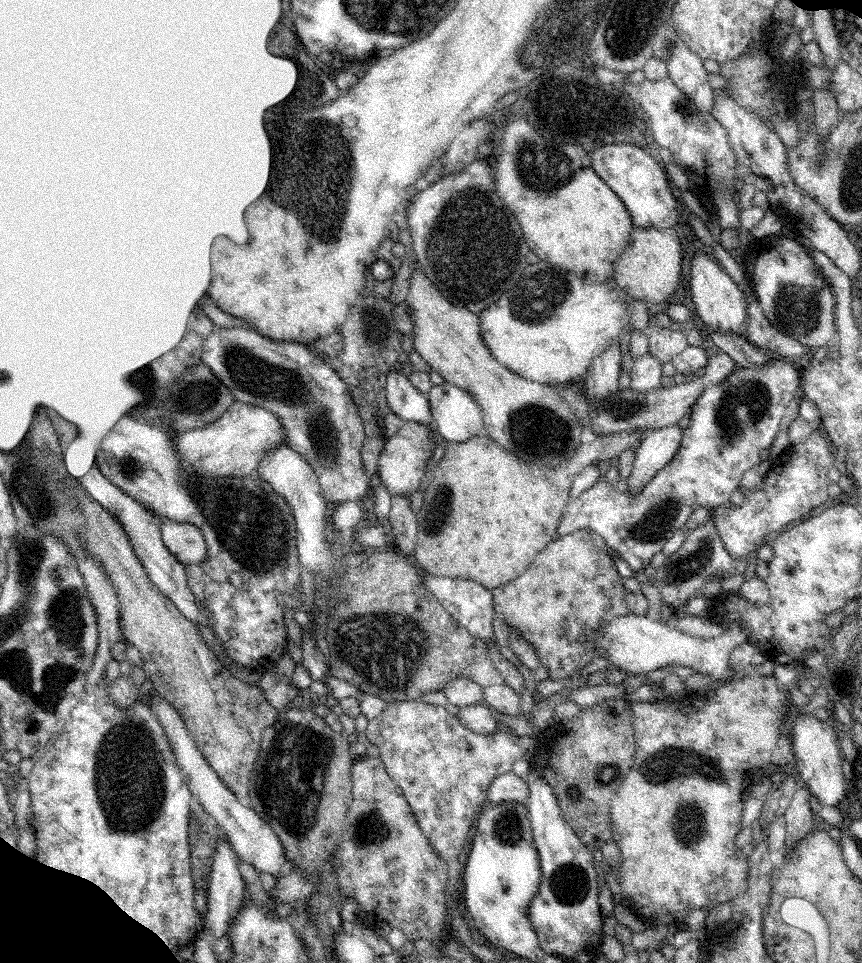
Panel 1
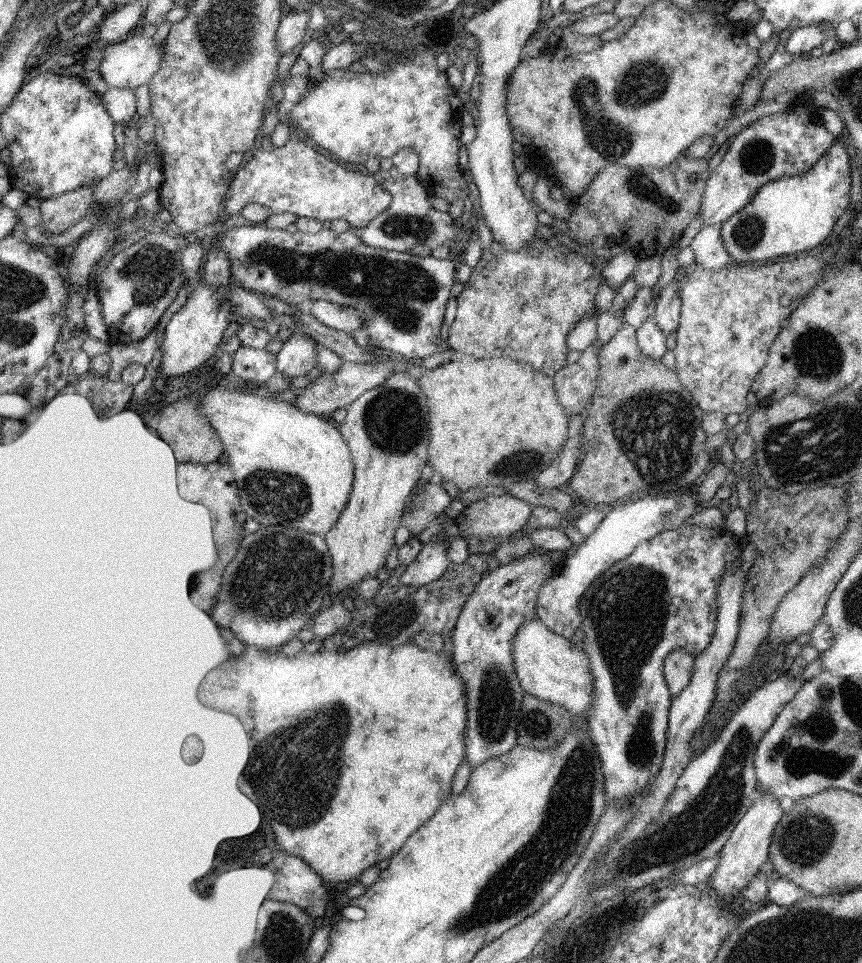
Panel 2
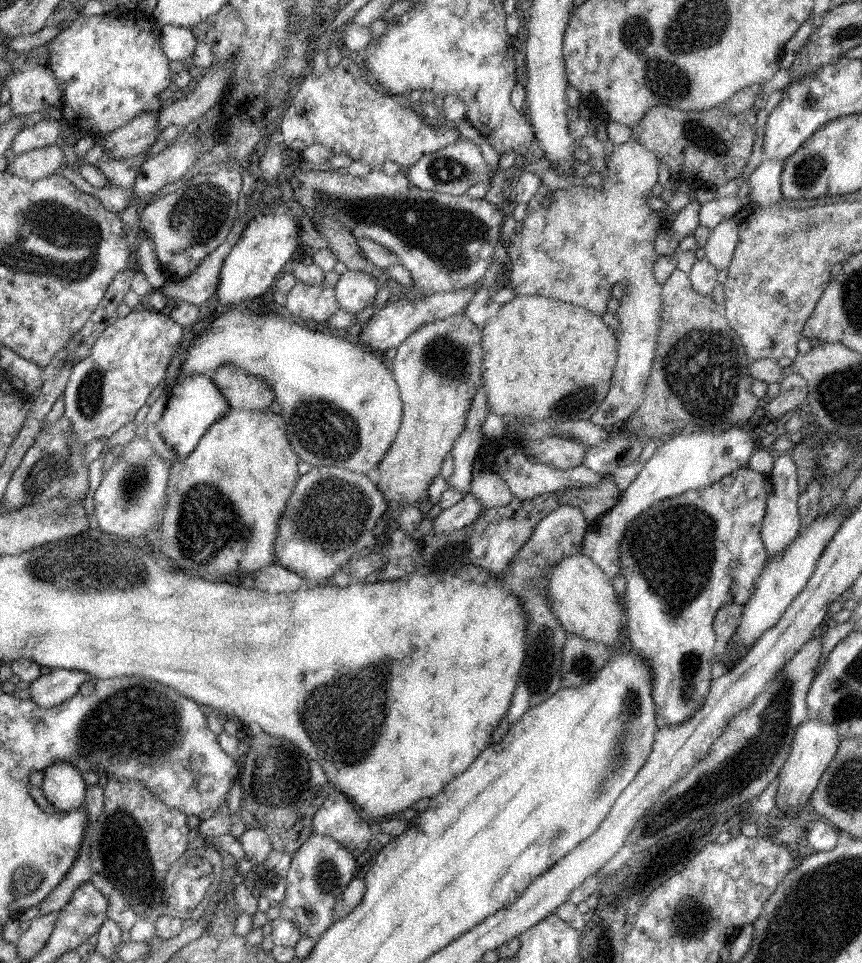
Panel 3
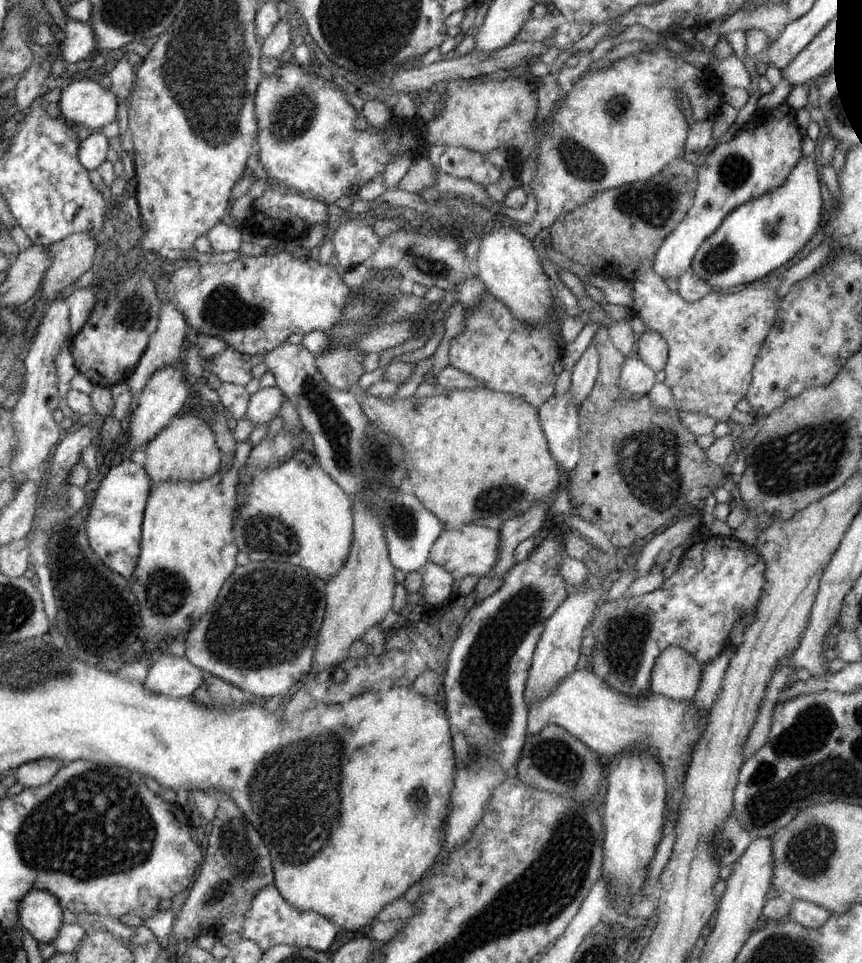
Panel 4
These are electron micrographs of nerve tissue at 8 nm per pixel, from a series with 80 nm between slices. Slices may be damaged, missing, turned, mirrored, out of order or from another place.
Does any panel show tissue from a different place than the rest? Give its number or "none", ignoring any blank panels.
none

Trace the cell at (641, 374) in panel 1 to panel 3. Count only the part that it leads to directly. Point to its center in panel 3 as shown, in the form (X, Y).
(356, 290)

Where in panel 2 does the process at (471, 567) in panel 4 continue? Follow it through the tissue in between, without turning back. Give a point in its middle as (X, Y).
(494, 517)

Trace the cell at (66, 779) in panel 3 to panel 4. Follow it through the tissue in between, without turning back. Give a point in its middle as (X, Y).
(41, 914)

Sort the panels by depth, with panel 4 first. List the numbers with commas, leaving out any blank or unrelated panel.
4, 1, 2, 3

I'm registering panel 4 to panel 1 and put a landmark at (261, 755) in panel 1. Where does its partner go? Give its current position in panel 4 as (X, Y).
(806, 499)

